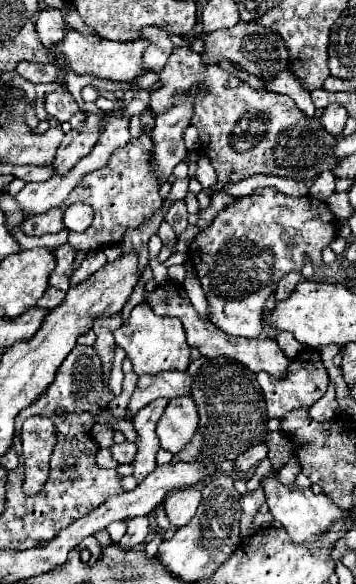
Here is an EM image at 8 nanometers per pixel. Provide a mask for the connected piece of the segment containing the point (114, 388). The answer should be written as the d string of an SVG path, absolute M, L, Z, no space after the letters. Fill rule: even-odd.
M117 348L115 350L115 362L113 362L111 376L109 376L109 388L111 388L111 392L115 396L121 394L121 382L123 382L123 370L121 370L121 366L123 366L123 360L125 360L125 354L123 354L123 350Z

